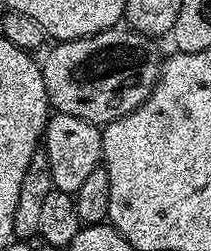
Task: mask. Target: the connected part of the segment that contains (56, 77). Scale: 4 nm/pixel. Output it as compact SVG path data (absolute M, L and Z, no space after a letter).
M125 26L108 28L106 32L87 38L54 43L54 48L46 54L41 64L43 86L47 90L50 105L58 112L83 118L98 126L110 124L112 120L131 114L152 94L153 87L157 85L157 79L161 76L163 55L161 56L160 50L157 49L157 44L156 39L140 36Z

